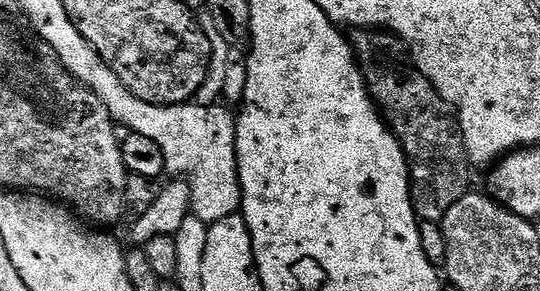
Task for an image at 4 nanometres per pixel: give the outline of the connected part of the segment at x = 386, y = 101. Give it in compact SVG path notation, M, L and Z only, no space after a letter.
M357 30L352 33L351 43L357 58L357 64L369 88L369 96L377 106L389 129L401 144L403 154L409 163L409 182L413 189L413 209L417 211L418 221L439 222L470 191L469 171L471 165L469 155L463 142L461 123L457 120L457 113L431 86L431 82L417 69L413 63L406 45L398 37L384 30Z

